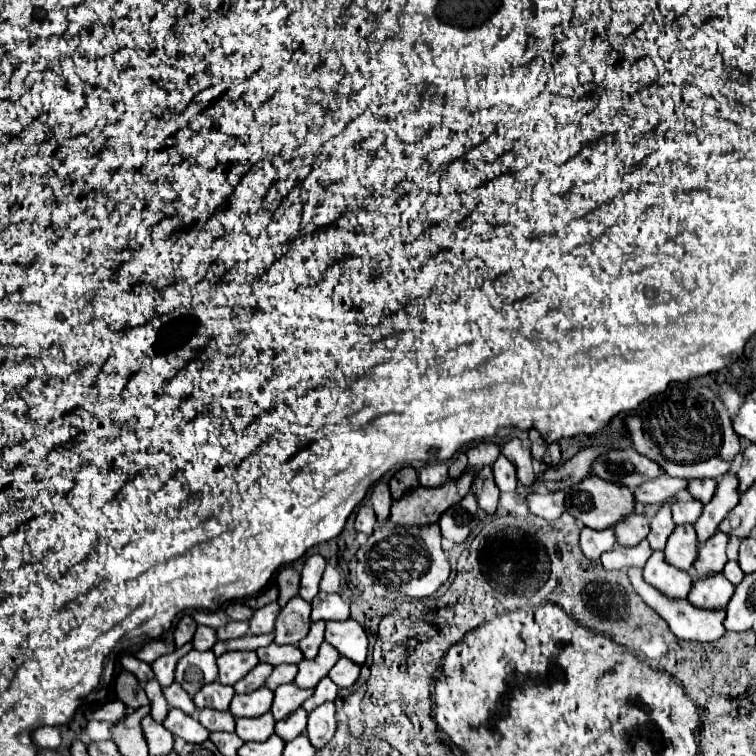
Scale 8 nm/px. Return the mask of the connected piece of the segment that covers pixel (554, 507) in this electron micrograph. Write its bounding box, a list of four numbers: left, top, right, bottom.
[526,491,564,521]

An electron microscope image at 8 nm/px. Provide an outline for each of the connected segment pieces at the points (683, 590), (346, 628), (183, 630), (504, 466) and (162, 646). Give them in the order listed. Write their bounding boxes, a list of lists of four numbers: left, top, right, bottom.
[[644,551,692,599],[324,619,368,665],[174,615,198,647],[492,455,518,491],[136,639,170,663]]

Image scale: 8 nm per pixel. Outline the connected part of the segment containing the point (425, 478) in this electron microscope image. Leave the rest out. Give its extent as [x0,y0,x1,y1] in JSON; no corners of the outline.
[420,463,448,487]

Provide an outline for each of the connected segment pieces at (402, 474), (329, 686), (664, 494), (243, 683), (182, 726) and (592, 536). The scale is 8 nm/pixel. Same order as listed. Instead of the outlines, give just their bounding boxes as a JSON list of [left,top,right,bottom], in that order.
[[390,467,418,499],[302,677,338,713],[634,473,688,505],[234,663,272,693],[164,709,210,743],[580,527,616,559]]

